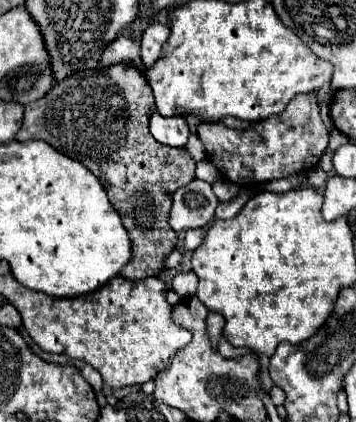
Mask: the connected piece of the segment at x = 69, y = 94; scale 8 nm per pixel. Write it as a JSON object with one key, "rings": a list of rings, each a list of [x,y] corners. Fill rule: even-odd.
{"rings":[[[114,65],[82,71],[54,85],[46,97],[26,105],[24,125],[16,135],[18,141],[46,141],[56,151],[80,161],[104,183],[132,239],[132,261],[120,271],[130,281],[162,271],[164,259],[178,241],[168,225],[172,193],[194,179],[196,167],[186,149],[160,145],[150,135],[148,117],[154,111],[154,95],[144,73],[128,65]]]}

